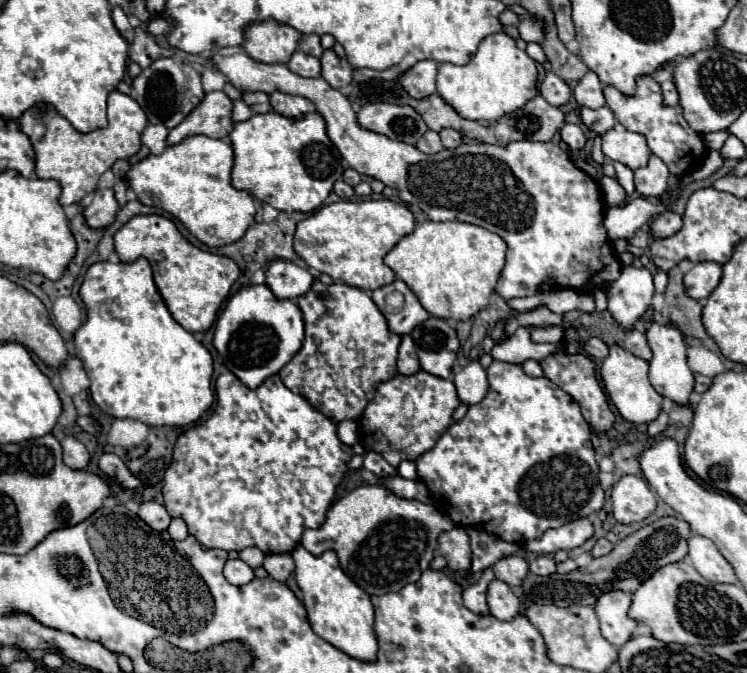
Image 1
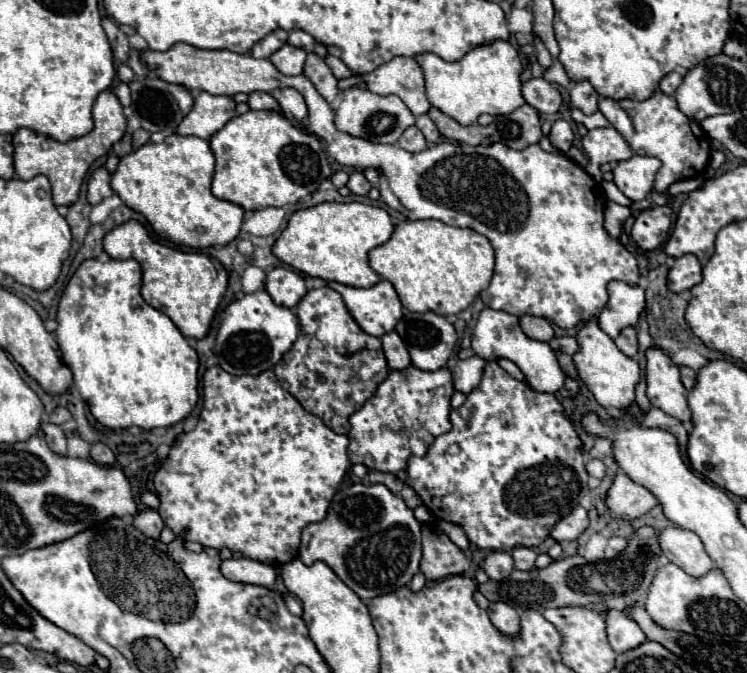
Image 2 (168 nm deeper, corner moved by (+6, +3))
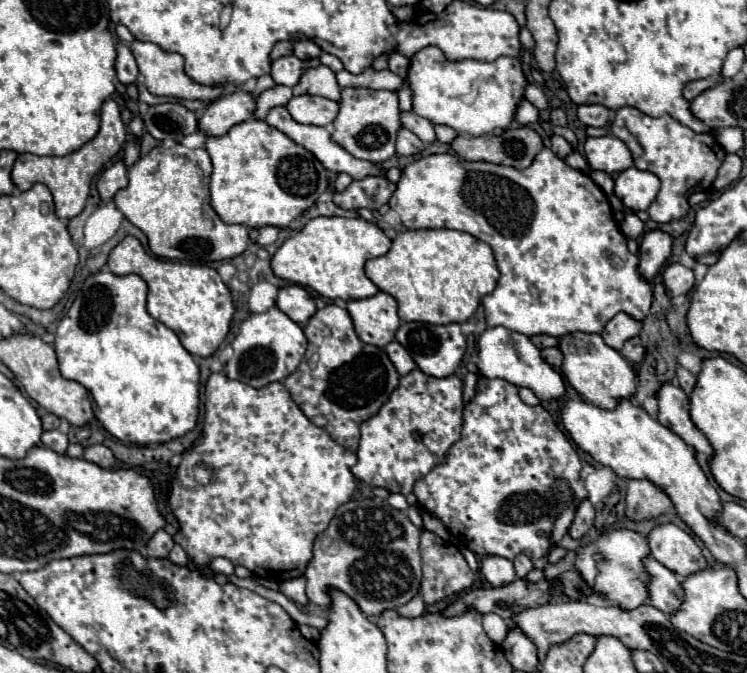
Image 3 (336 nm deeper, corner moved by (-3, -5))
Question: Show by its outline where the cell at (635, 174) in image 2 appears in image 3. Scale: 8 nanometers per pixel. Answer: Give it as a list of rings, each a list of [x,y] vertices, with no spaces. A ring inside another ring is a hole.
[[[634,166],[620,172],[616,178],[616,196],[632,210],[648,210],[660,190],[660,178],[648,170],[636,170]]]

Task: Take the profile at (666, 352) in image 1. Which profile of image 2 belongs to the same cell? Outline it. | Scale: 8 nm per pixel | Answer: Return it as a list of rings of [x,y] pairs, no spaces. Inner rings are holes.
[[[659,348],[647,350],[647,398],[665,414],[681,422],[691,422],[687,390],[681,384],[679,368]]]

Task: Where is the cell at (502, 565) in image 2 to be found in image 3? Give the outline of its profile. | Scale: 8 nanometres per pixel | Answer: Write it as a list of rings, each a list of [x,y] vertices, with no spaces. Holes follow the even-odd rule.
[[[486,556],[482,560],[480,566],[482,576],[496,588],[500,586],[508,586],[508,582],[516,580],[516,572],[514,572],[514,564],[502,556]]]

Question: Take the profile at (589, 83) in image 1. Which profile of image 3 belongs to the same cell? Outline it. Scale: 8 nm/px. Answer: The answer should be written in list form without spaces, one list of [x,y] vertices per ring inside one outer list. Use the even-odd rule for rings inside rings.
[[[582,104],[578,106],[578,120],[586,126],[608,126],[610,110],[600,104]]]

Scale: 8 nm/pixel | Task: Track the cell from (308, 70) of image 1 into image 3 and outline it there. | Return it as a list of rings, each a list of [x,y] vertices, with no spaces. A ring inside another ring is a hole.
[[[294,54],[278,58],[272,62],[272,72],[270,76],[274,78],[276,84],[284,84],[284,86],[296,86],[296,82],[300,82],[302,74],[306,70],[310,70],[312,66],[318,66],[320,60],[316,58],[316,62],[300,62],[300,58],[296,58]]]

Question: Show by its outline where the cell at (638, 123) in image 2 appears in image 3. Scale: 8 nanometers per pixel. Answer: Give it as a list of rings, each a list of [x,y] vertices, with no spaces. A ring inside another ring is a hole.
[[[616,112],[616,118],[612,122],[612,134],[626,142],[634,156],[634,166],[640,170],[654,172],[662,186],[656,196],[656,200],[650,204],[648,214],[654,222],[664,224],[682,218],[688,212],[688,198],[690,194],[698,192],[704,186],[704,192],[712,188],[712,182],[716,180],[718,168],[724,160],[724,148],[716,142],[712,134],[696,134],[688,126],[676,122],[672,116],[660,116],[652,118],[642,112],[628,114],[632,118],[626,118],[624,112]],[[636,116],[636,118],[634,118]],[[634,126],[634,128],[632,128]]]

